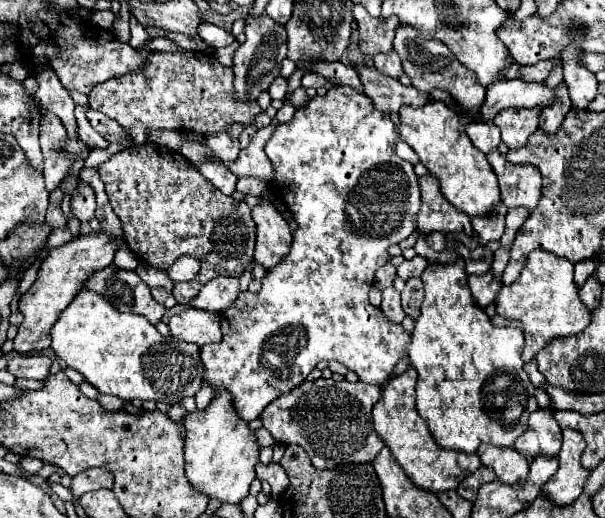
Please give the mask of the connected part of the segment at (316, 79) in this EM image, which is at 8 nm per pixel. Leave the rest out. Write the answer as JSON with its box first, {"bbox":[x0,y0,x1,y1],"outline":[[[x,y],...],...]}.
{"bbox":[301,72,335,90],"outline":[[[315,72],[313,74],[305,74],[303,80],[301,80],[301,86],[305,86],[305,88],[313,86],[313,88],[325,88],[325,90],[335,88],[335,84],[331,80],[327,80],[327,78],[323,78],[321,74],[315,74]]]}

